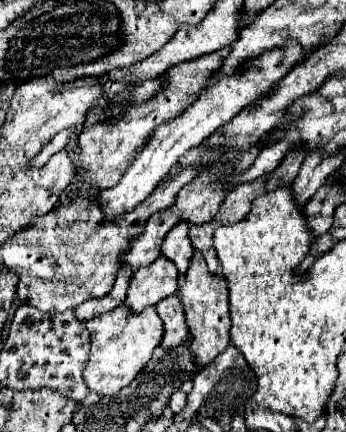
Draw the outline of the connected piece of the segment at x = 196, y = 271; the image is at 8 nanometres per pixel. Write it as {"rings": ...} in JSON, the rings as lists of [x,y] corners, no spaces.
{"rings":[[[199,250],[193,252],[191,264],[187,274],[181,280],[179,290],[181,302],[185,306],[187,326],[193,338],[193,350],[197,356],[197,364],[203,368],[205,364],[213,362],[219,352],[223,352],[229,344],[229,330],[231,330],[231,318],[229,318],[229,286],[227,278],[213,274],[207,270],[207,264],[203,260],[203,254]]]}

